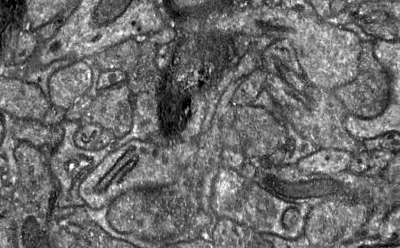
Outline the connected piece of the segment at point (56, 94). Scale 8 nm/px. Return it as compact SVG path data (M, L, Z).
M90 60L73 64L53 73L49 79L49 101L52 106L69 109L92 85Z

